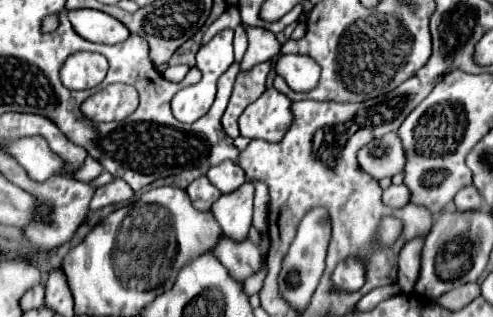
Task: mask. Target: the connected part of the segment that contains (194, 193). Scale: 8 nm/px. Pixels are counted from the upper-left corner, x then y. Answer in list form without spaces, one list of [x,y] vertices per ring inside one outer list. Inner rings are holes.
[[[197,178],[193,180],[189,186],[187,186],[187,194],[191,198],[191,204],[197,208],[197,210],[209,210],[211,204],[221,196],[221,192],[205,178]]]

